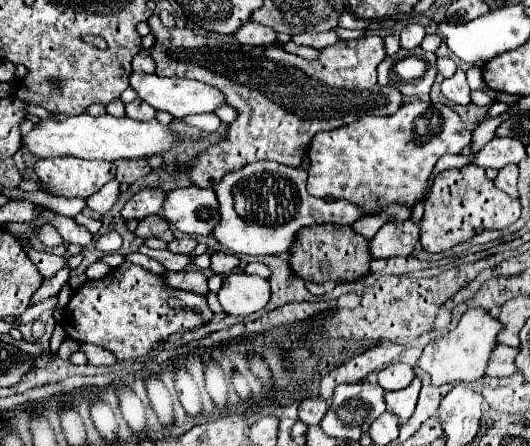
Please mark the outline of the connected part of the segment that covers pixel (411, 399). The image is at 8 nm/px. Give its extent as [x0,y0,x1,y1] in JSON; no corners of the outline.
[385,378,421,424]

